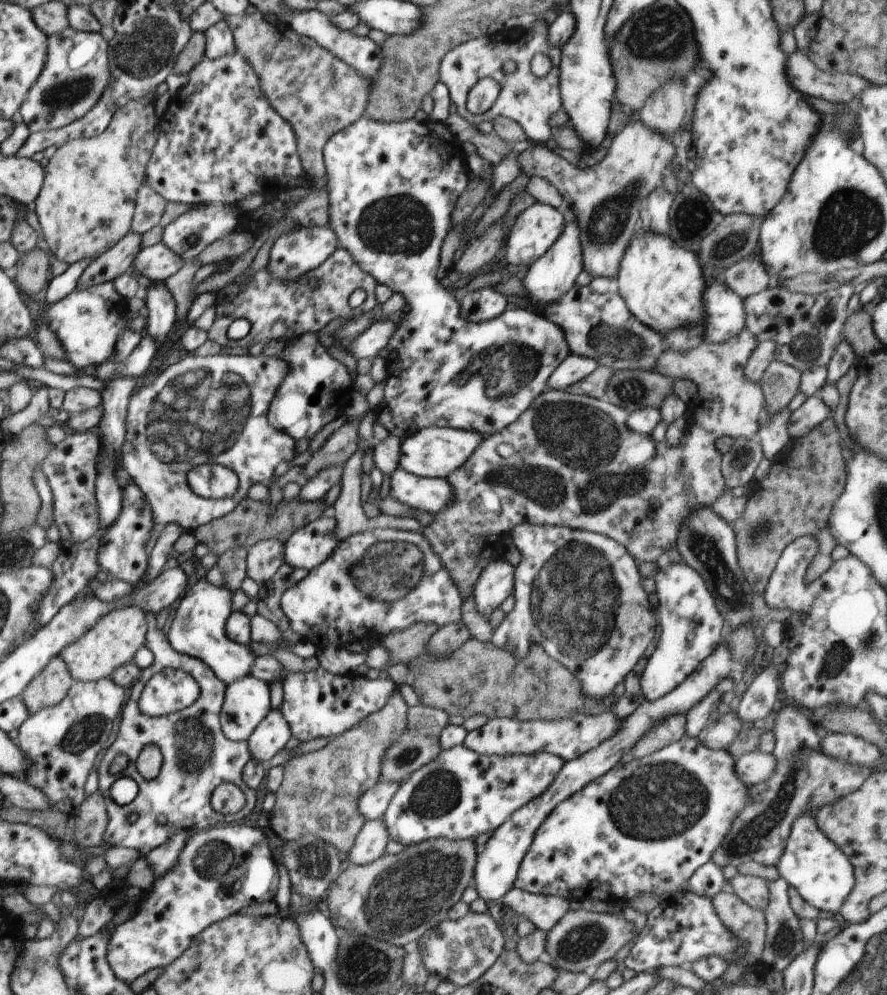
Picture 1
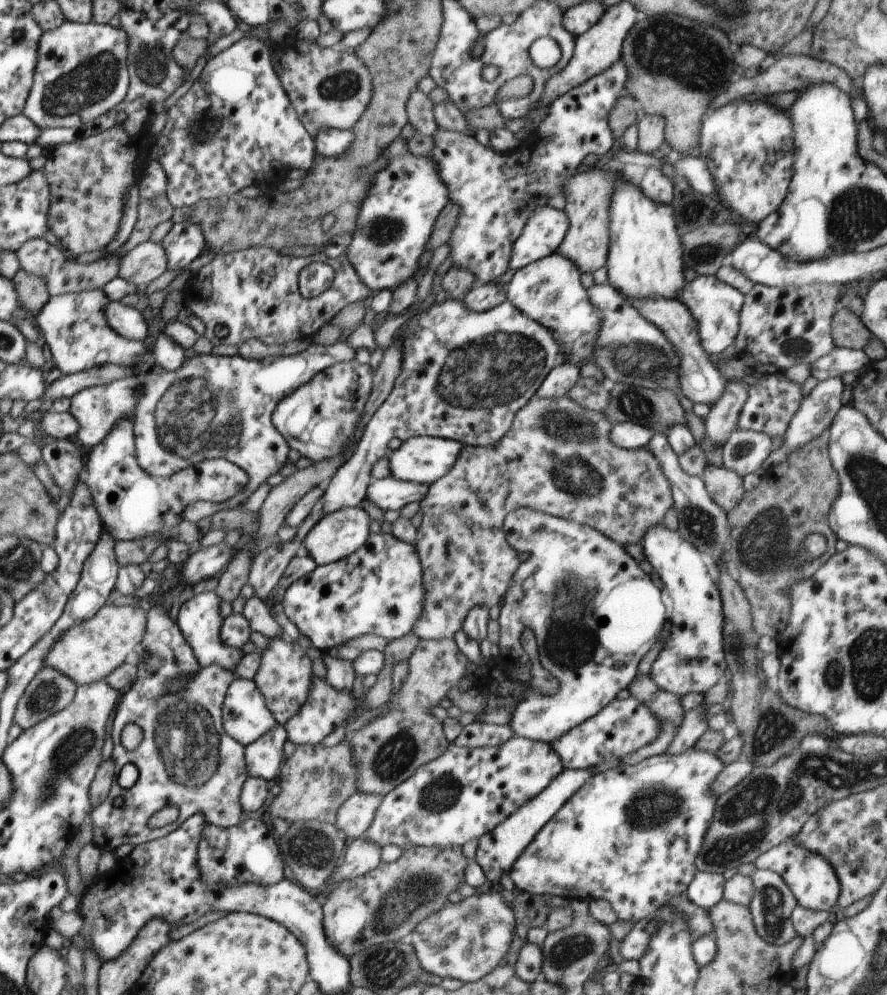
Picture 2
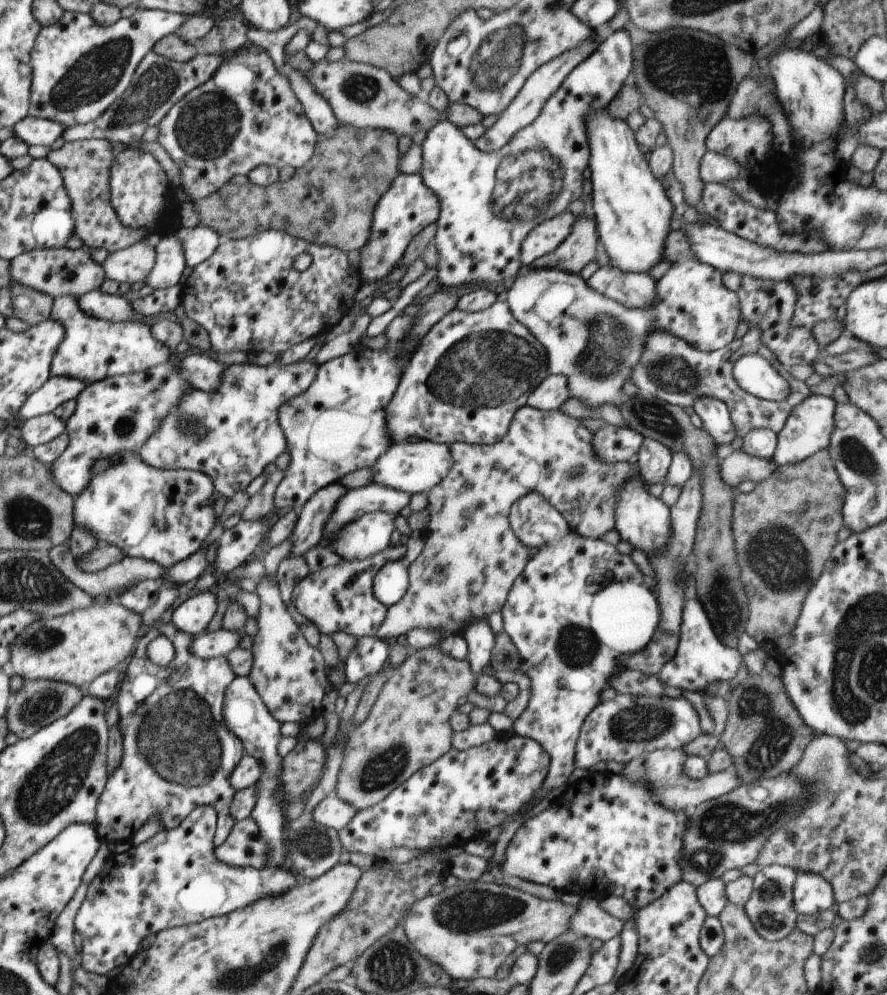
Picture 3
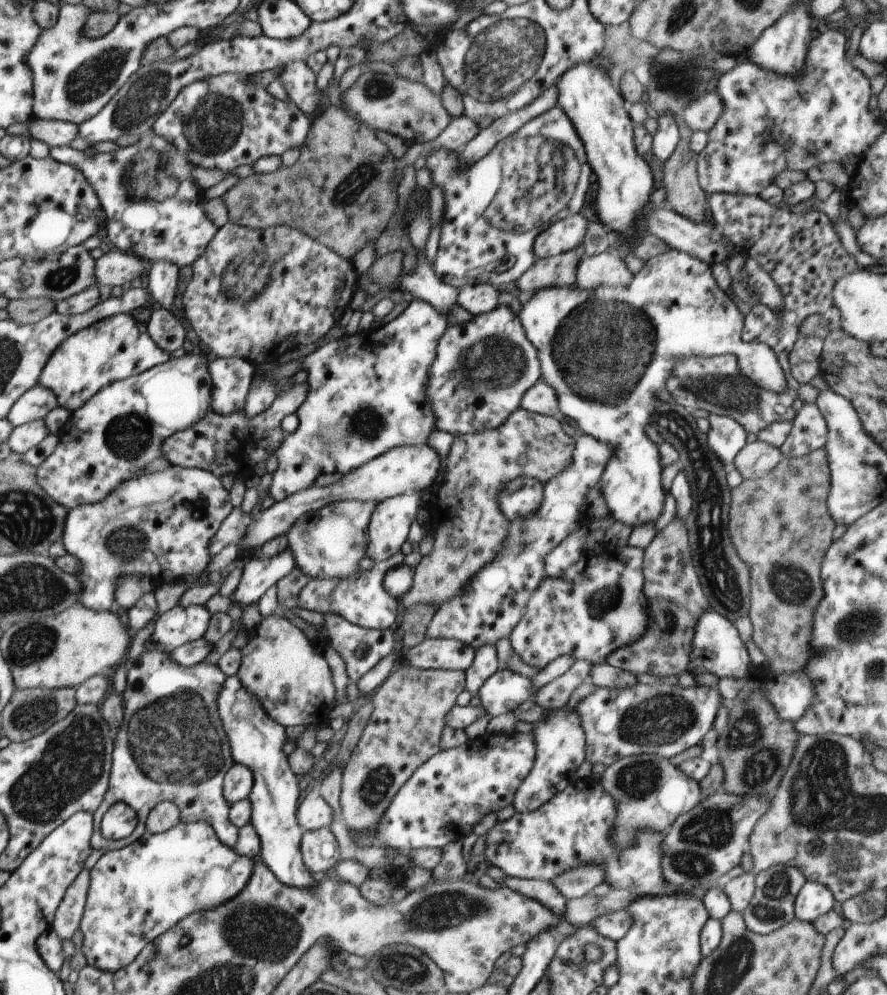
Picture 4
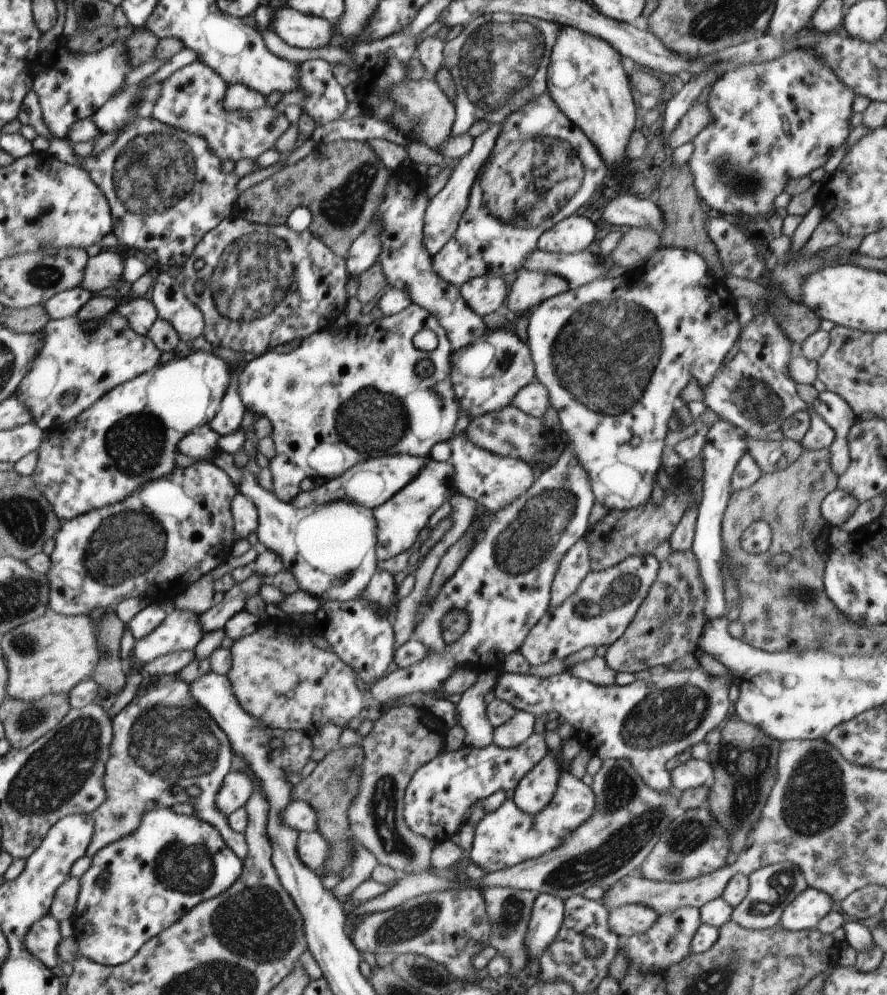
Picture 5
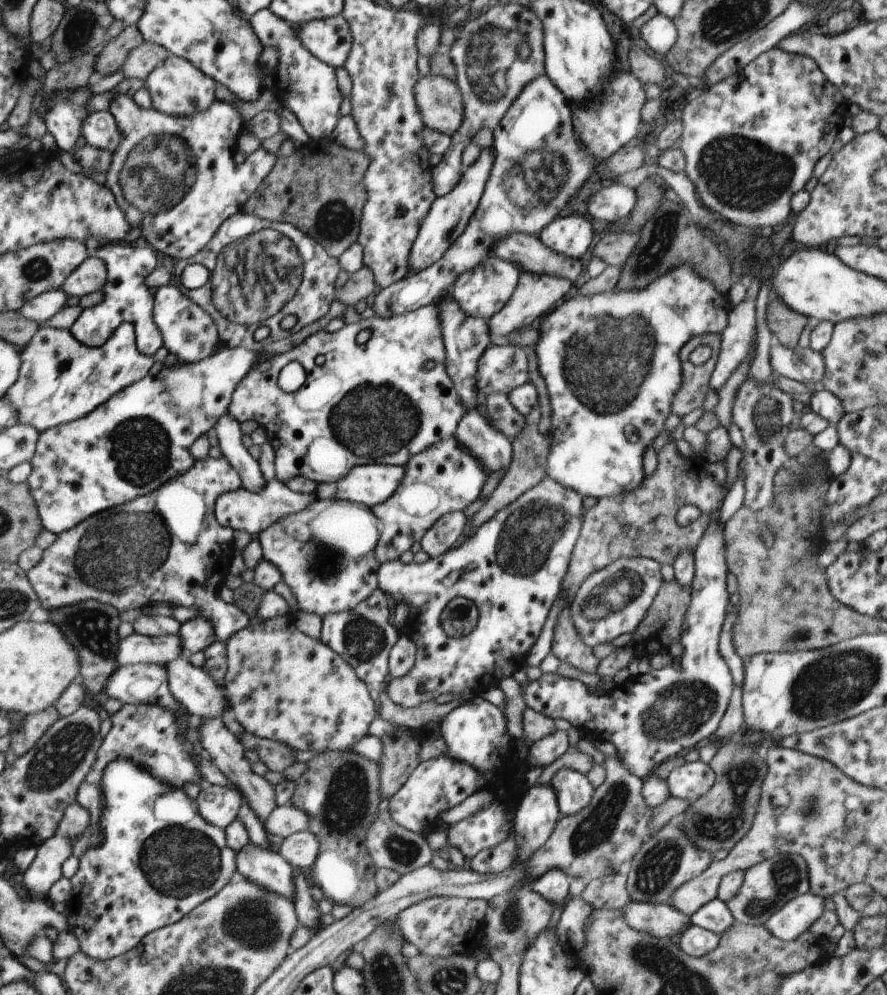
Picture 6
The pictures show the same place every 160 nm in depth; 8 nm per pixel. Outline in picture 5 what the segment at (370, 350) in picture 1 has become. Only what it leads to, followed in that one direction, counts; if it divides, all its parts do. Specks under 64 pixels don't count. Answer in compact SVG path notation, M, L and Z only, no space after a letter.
M202 422L196 423L186 429L186 436L178 445L179 453L192 458L211 458L215 459L221 451L218 449L218 440L221 438Z

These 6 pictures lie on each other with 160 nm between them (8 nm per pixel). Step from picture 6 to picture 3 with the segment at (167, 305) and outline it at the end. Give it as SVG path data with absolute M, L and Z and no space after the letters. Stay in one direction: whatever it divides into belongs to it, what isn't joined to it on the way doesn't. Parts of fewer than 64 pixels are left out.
M162 236L155 241L156 264L151 270L147 283L152 288L168 288L180 282L187 266L183 242L176 236Z

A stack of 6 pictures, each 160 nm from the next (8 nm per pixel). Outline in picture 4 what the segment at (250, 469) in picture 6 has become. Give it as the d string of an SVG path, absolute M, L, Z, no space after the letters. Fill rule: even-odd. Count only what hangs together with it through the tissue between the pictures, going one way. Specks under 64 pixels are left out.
M208 354L207 370L213 382L211 408L223 415L242 411L255 366L240 357L214 357ZM334 501L321 509L302 515L287 532L288 549L295 563L308 578L349 577L360 571L358 562L365 556L367 528L378 501Z

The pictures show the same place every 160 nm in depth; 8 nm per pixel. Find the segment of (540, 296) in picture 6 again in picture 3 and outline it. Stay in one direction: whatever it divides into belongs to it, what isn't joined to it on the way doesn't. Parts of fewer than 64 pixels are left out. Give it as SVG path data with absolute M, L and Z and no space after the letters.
M594 215L575 217L568 237L557 249L537 258L528 269L560 269L579 274L588 263L596 260L600 249Z

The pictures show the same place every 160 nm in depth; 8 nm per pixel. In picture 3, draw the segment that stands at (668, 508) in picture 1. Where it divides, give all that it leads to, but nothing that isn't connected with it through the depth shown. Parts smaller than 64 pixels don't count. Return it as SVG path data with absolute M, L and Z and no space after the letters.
M526 404L521 409L517 410L514 415L513 421L510 423L508 432L499 441L496 441L491 445L471 445L468 443L452 443L449 445L451 455L453 458L450 472L446 475L446 478L442 479L436 486L433 486L428 492L427 496L427 509L429 510L430 520L429 525L425 531L426 542L422 552L418 555L418 558L411 562L408 566L409 569L409 585L404 593L404 596L392 606L387 607L387 615L384 622L378 627L376 636L386 642L388 638L403 639L405 634L412 629L426 629L433 631L443 631L442 639L449 637L450 635L458 634L463 629L463 625L468 623L471 619L488 619L492 612L498 612L502 610L502 607L507 601L508 593L514 584L514 581L524 568L526 563L530 560L530 554L528 554L527 546L524 546L519 538L515 536L514 531L508 524L508 516L510 507L521 496L528 493L541 494L545 499L549 501L562 516L566 519L571 529L577 530L582 536L590 537L593 539L600 539L606 532L615 529L616 509L619 502L619 489L623 486L623 483L631 476L636 475L639 472L639 465L634 460L632 461L620 461L615 463L602 462L597 454L594 452L591 440L593 434L588 431L588 428L582 424L580 419L567 415L560 409L554 409L551 411L545 411L535 409Z

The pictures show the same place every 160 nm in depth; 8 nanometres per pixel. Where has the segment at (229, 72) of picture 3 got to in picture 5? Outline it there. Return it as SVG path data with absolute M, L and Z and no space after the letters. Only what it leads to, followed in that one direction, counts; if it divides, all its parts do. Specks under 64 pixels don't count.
M195 61L176 70L172 76L162 82L160 96L152 108L152 117L166 126L184 130L206 138L210 150L220 156L220 161L232 160L237 163L241 158L256 158L271 150L274 142L288 130L291 123L284 112L270 107L258 108L250 112L228 112L222 106L228 85L214 70L202 61Z

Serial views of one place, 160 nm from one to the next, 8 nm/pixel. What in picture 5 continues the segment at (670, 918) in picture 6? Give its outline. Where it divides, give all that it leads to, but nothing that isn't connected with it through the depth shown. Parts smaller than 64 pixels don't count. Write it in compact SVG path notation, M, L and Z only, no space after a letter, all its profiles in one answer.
M626 904L610 911L610 928L622 940L636 934L644 934L658 922L660 914L642 904Z

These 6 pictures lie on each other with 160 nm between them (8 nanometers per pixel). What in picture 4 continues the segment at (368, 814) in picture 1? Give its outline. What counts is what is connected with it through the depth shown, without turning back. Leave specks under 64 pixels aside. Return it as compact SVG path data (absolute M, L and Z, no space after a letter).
M317 789L306 790L304 800L296 811L297 823L302 831L330 828L334 809L319 795Z

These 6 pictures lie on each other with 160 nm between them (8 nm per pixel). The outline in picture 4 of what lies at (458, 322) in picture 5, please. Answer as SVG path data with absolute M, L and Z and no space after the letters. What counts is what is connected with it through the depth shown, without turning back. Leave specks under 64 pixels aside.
M417 251L416 269L400 276L398 284L407 298L422 300L431 304L436 311L448 320L450 306L457 303L458 289L445 283L425 260L425 252Z

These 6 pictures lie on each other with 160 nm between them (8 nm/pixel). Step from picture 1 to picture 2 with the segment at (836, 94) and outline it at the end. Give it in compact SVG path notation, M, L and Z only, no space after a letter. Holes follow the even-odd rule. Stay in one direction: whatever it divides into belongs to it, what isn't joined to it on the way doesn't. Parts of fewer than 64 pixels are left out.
M790 54L790 56L770 61L770 64L767 64L760 74L756 74L756 76L742 76L740 82L732 84L730 86L730 94L734 94L734 98L730 98L730 101L743 98L744 96L752 96L752 94L765 96L768 94L800 90L800 88L806 88L806 86L814 86L814 82L826 82L826 84L832 82L834 86L838 86L838 90L842 90L842 92L848 94L848 98L852 102L852 109L857 125L867 120L866 102L862 98L862 94L858 94L860 92L859 81L850 78L843 69L834 66L833 63L820 61L811 56L804 56L804 54ZM768 66L770 66L770 70L768 70Z

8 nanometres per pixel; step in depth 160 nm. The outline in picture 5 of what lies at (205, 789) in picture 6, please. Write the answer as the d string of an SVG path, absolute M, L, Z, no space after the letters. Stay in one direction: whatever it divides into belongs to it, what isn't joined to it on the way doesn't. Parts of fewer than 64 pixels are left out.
M230 770L216 794L214 806L222 814L230 816L232 812L246 805L252 792L254 792L254 782L252 778L248 778L244 770Z

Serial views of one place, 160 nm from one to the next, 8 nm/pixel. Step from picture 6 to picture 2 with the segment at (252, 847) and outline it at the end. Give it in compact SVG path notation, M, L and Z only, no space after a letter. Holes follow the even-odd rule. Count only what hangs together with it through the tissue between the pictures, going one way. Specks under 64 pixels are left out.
M160 598L160 602L156 602L154 606L145 605L147 609L147 628L142 638L140 648L144 648L147 652L148 656L145 662L140 662L137 664L138 673L137 680L134 680L132 686L130 686L130 690L122 696L121 705L118 706L117 714L114 716L114 726L111 728L111 736L114 740L114 751L112 752L112 758L114 758L114 766L116 766L116 775L119 774L119 771L126 766L126 764L134 764L136 769L138 770L138 780L136 780L136 784L132 786L132 788L122 788L120 784L118 784L118 780L115 777L112 787L108 792L108 796L104 798L104 801L101 804L98 804L96 808L92 810L91 825L92 825L92 843L98 847L101 851L112 852L116 851L118 846L123 844L130 844L134 847L145 844L146 842L151 842L152 840L167 836L170 832L176 830L182 826L182 824L192 816L192 814L204 814L206 816L206 822L208 825L218 826L218 828L226 829L230 828L230 826L234 826L239 824L242 817L242 808L240 808L240 802L238 802L238 798L240 798L240 792L242 792L242 786L244 782L248 779L248 774L246 774L246 766L244 766L244 752L245 747L242 744L239 744L234 738L231 738L224 731L223 726L223 715L222 708L224 704L224 700L226 700L226 694L230 684L236 678L235 672L228 672L223 667L212 664L211 666L202 666L200 662L198 662L198 658L195 657L192 651L192 646L186 642L186 638L182 635L182 632L178 629L178 626L173 622L168 614L166 614L166 610L164 610L164 599ZM186 674L194 674L192 676L192 680L190 682L186 682L184 684L184 688L180 690L180 692L170 692L170 686L172 686L172 682L176 682L180 676L186 676ZM127 724L136 724L142 729L142 733L144 733L144 738L142 742L134 748L134 750L129 751L121 744L121 734L124 727ZM176 805L180 810L180 816L178 816L178 820L176 822L172 822L172 824L168 824L163 828L158 828L156 830L152 830L152 828L148 828L148 820L151 818L153 814L162 810L164 807Z

